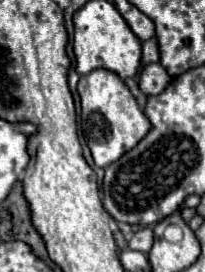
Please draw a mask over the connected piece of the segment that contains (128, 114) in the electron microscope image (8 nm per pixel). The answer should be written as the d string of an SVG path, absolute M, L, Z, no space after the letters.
M94 69L92 73L82 75L78 81L78 95L82 105L80 113L82 133L90 147L96 167L106 167L118 161L122 153L134 149L134 145L138 145L138 141L150 131L148 117L138 107L130 89L116 73L110 73L106 69Z

